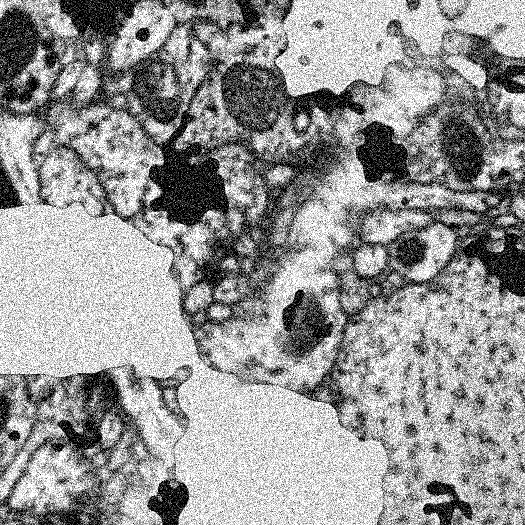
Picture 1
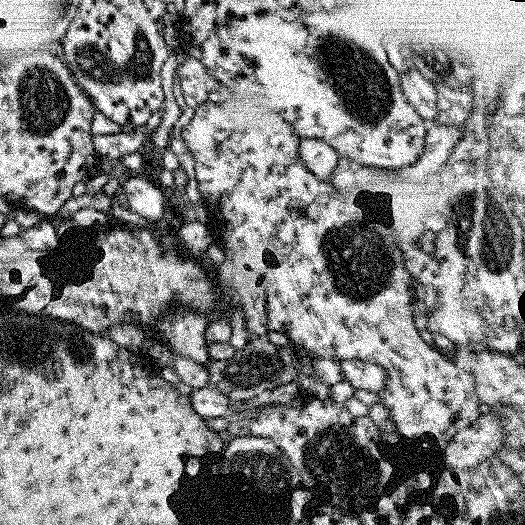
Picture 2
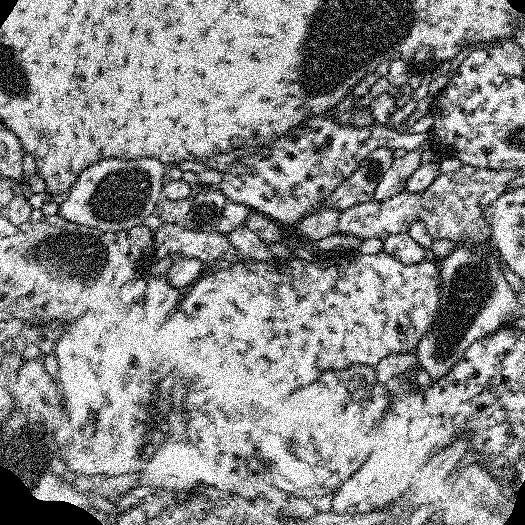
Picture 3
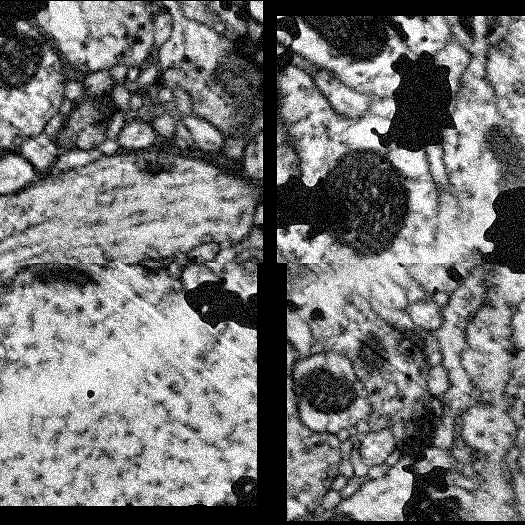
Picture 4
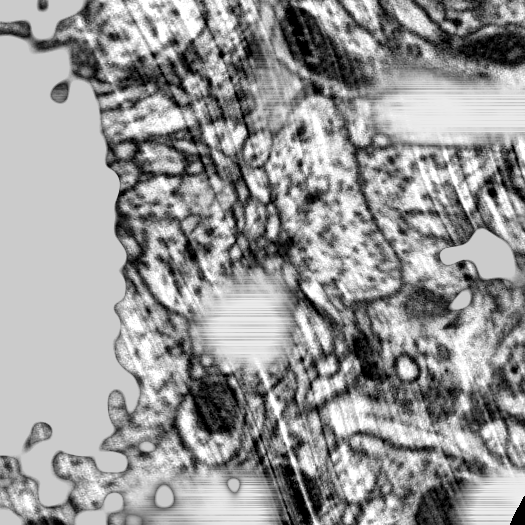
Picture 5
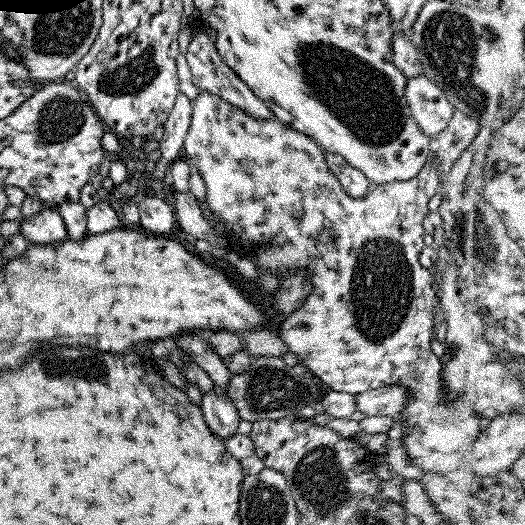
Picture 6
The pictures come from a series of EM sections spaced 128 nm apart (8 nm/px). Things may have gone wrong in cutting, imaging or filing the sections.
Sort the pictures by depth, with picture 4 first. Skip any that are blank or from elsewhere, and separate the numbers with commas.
4, 6, 2, 3, 5, 1

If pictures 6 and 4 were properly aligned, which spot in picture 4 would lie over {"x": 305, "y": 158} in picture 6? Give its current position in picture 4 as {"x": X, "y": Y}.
{"x": 285, "y": 80}

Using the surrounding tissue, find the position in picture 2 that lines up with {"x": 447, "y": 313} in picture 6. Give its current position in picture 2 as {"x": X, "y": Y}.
{"x": 441, "y": 303}

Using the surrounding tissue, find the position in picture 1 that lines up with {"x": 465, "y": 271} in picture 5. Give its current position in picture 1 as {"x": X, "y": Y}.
{"x": 201, "y": 71}

